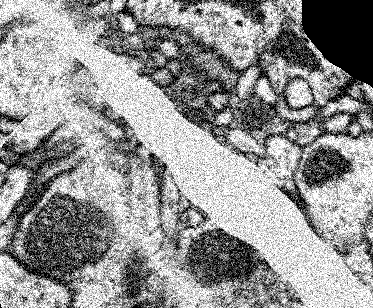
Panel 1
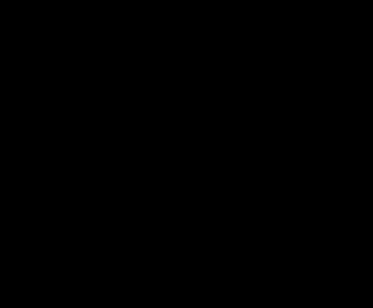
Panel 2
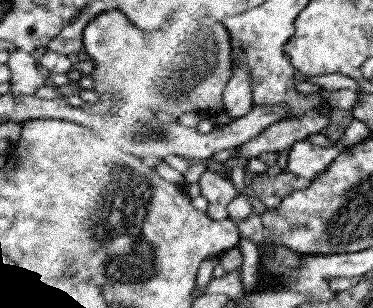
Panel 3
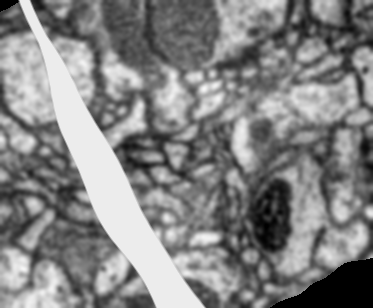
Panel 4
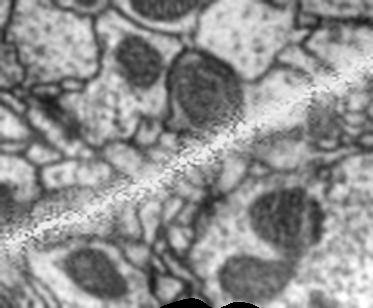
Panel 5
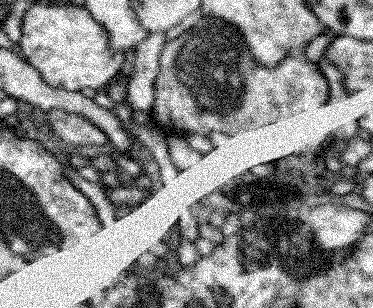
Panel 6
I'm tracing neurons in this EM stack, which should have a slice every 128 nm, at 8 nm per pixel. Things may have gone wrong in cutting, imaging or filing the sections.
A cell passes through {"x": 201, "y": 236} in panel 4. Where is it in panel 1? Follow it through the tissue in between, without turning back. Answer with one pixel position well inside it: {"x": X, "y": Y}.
{"x": 264, "y": 89}

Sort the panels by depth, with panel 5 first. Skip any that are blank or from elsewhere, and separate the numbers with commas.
5, 3, 6, 1, 4

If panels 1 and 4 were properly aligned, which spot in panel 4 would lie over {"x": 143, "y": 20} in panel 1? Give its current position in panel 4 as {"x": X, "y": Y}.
{"x": 13, "y": 197}

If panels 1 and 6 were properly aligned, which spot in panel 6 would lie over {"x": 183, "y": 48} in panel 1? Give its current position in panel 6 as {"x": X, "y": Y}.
{"x": 70, "y": 176}

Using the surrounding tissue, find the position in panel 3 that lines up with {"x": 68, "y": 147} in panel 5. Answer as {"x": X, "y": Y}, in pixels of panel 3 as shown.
{"x": 315, "y": 137}

